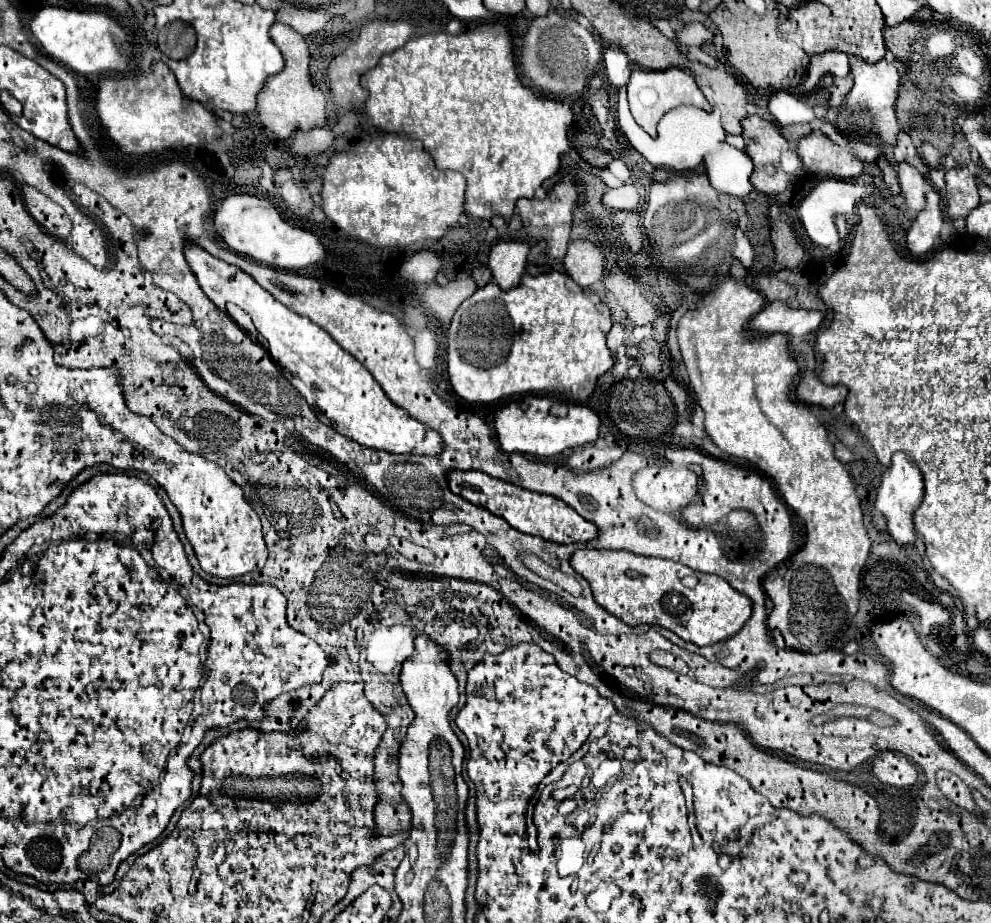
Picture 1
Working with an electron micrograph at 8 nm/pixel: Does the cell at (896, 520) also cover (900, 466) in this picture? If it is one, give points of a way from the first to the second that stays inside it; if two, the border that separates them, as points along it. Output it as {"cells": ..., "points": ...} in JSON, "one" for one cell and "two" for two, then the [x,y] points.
{"cells":"one","points":[[899,493]]}

